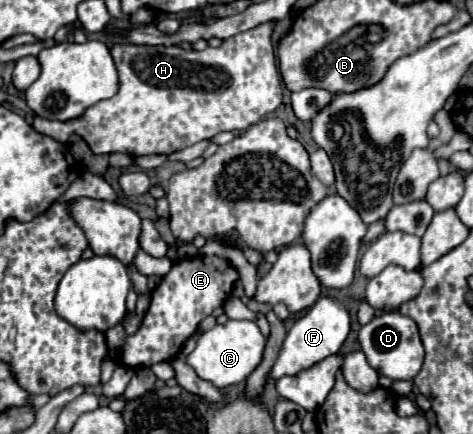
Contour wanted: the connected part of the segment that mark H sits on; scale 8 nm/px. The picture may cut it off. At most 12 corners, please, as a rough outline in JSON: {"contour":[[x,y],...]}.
{"contour":[[276,21],[186,51],[110,49],[120,89],[70,121],[94,153],[176,153],[282,103]]}

